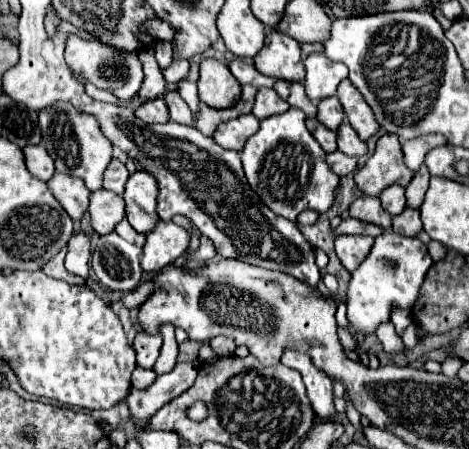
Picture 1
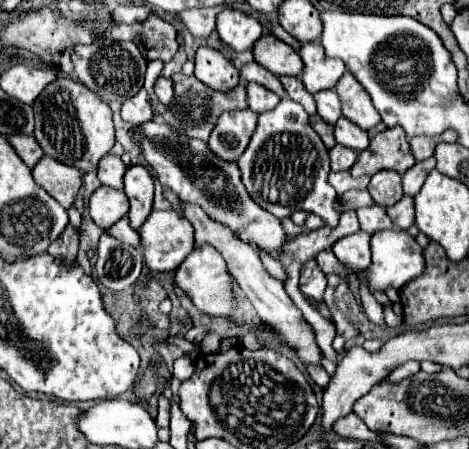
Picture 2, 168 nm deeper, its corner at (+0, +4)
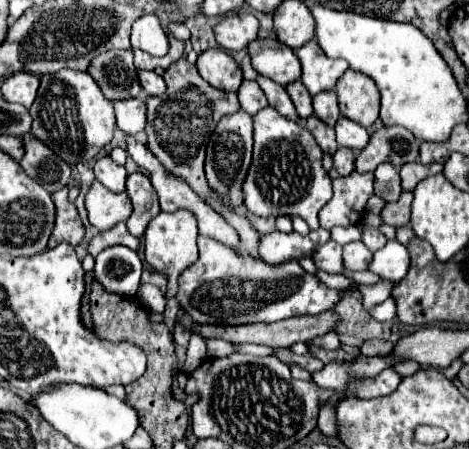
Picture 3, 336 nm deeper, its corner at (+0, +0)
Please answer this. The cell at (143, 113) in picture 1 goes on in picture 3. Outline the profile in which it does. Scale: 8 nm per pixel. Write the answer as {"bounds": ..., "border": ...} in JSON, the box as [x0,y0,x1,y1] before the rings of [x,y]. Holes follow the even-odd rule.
{"bounds":[115,97,147,135],"border":[[[135,97],[135,99],[125,99],[125,101],[115,101],[115,115],[117,115],[117,127],[127,133],[127,135],[137,135],[145,129],[145,119],[147,119],[147,109],[145,109],[145,99]]]}

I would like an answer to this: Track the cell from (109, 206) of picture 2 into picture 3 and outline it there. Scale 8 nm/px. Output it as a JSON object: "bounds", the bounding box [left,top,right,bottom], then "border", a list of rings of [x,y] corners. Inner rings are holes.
{"bounds":[85,181,133,231],"border":[[[93,181],[85,197],[85,209],[89,215],[89,223],[99,231],[107,231],[115,223],[127,221],[133,211],[127,193],[113,193],[105,189],[99,181]]]}

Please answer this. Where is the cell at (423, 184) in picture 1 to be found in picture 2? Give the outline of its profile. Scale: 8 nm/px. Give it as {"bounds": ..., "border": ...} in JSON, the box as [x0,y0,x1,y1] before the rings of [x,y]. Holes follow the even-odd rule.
{"bounds":[403,159,435,197],"border":[[[427,159],[421,163],[415,163],[405,175],[403,175],[403,193],[415,197],[419,193],[419,189],[423,187],[429,171],[435,167],[435,159]]]}

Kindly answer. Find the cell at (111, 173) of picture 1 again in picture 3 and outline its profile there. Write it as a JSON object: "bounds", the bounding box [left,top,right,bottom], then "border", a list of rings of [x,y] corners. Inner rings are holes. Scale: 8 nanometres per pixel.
{"bounds":[95,155,127,193],"border":[[[105,155],[95,163],[95,179],[99,179],[109,191],[121,193],[121,191],[125,191],[127,171],[125,171],[125,167],[117,165],[109,155]]]}

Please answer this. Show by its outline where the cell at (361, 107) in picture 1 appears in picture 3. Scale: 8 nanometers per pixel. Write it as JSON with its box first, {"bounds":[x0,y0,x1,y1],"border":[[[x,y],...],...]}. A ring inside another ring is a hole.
{"bounds":[335,69,379,127],"border":[[[347,69],[339,77],[335,93],[339,99],[341,115],[345,115],[347,119],[369,127],[379,117],[379,89],[371,77]]]}

